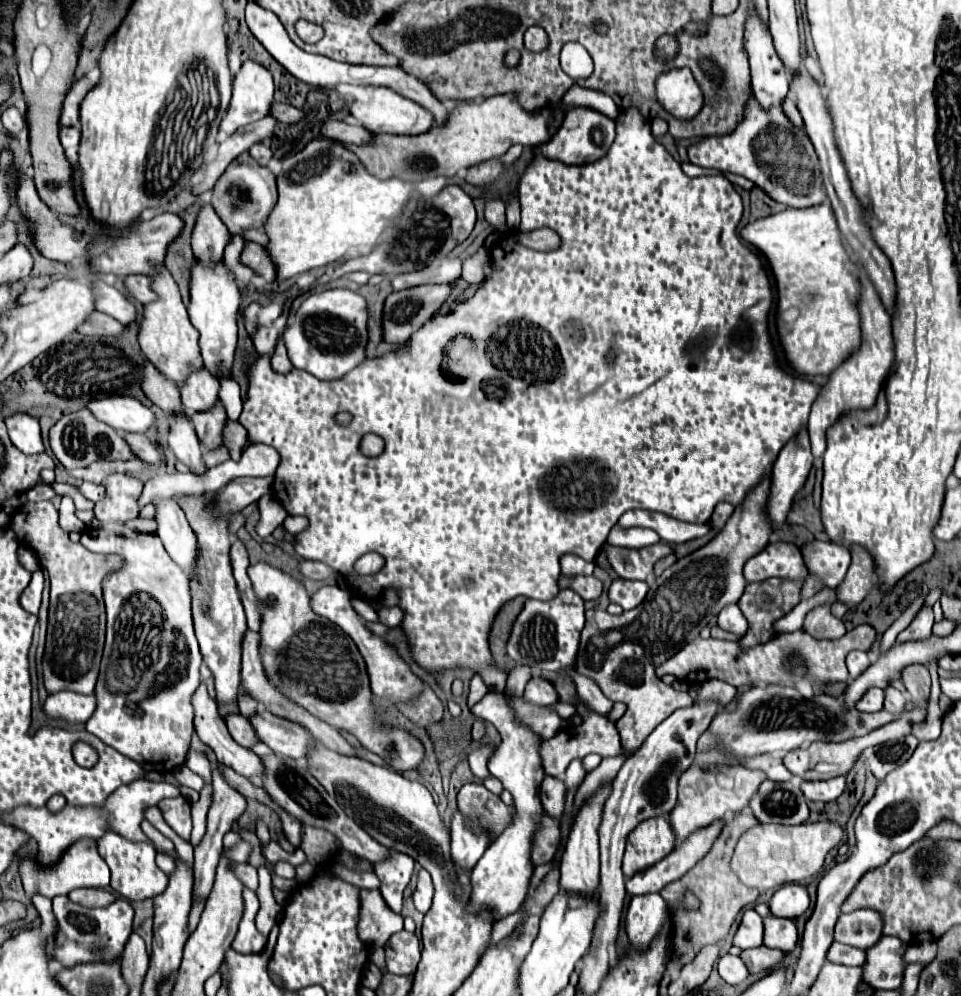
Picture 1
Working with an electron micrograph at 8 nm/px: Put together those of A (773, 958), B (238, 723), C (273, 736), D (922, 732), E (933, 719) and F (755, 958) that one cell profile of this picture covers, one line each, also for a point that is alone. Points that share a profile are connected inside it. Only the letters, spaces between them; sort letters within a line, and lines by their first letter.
A F
B
C
D E

